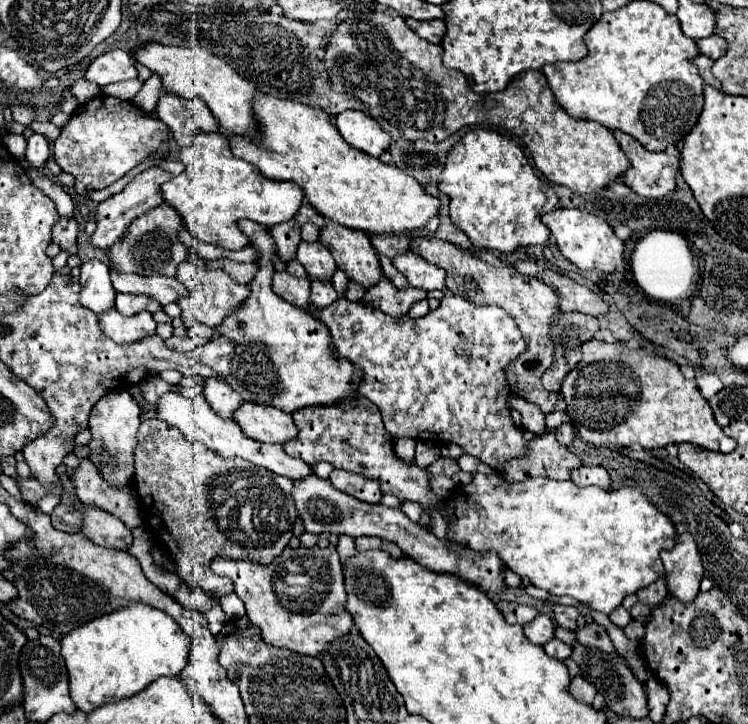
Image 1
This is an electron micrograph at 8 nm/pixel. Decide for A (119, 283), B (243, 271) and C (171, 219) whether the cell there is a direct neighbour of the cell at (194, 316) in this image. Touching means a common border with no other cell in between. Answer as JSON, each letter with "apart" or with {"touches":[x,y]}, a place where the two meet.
{"A":{"touches":[184,286]},"B":{"touches":[231,276]},"C":{"touches":[180,263]}}

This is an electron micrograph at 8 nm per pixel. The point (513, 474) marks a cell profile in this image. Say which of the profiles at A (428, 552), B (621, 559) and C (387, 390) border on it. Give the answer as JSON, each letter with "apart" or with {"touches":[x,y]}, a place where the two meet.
{"A":"apart","B":{"touches":[530,477]},"C":{"touches":[516,457]}}

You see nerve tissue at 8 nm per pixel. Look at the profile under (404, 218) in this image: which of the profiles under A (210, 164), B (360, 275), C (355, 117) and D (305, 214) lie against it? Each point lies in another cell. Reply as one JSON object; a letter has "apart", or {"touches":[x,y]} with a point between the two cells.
{"A":{"touches":[260,171]},"B":{"touches":[347,226]},"C":{"touches":[351,144]},"D":{"touches":[315,208]}}

